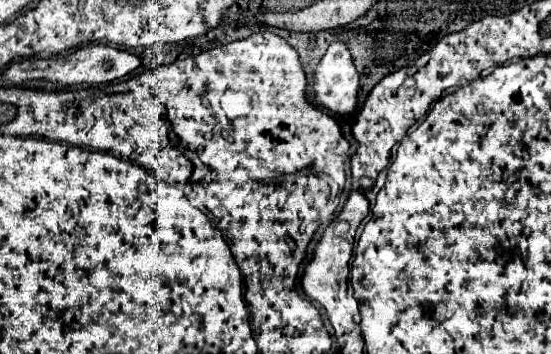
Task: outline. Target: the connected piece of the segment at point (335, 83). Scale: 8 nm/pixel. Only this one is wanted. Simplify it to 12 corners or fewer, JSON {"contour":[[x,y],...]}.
{"contour":[[334,41],[314,71],[314,103],[348,115],[358,103],[350,51]]}

